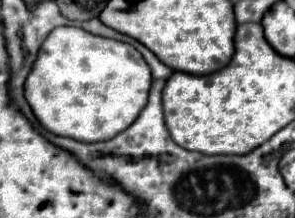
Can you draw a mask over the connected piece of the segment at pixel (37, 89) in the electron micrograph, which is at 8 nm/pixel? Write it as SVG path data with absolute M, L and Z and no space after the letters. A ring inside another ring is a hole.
M57 27L47 35L27 75L25 97L47 131L95 143L115 137L137 119L147 103L149 87L149 65L133 45L105 39L79 27Z

